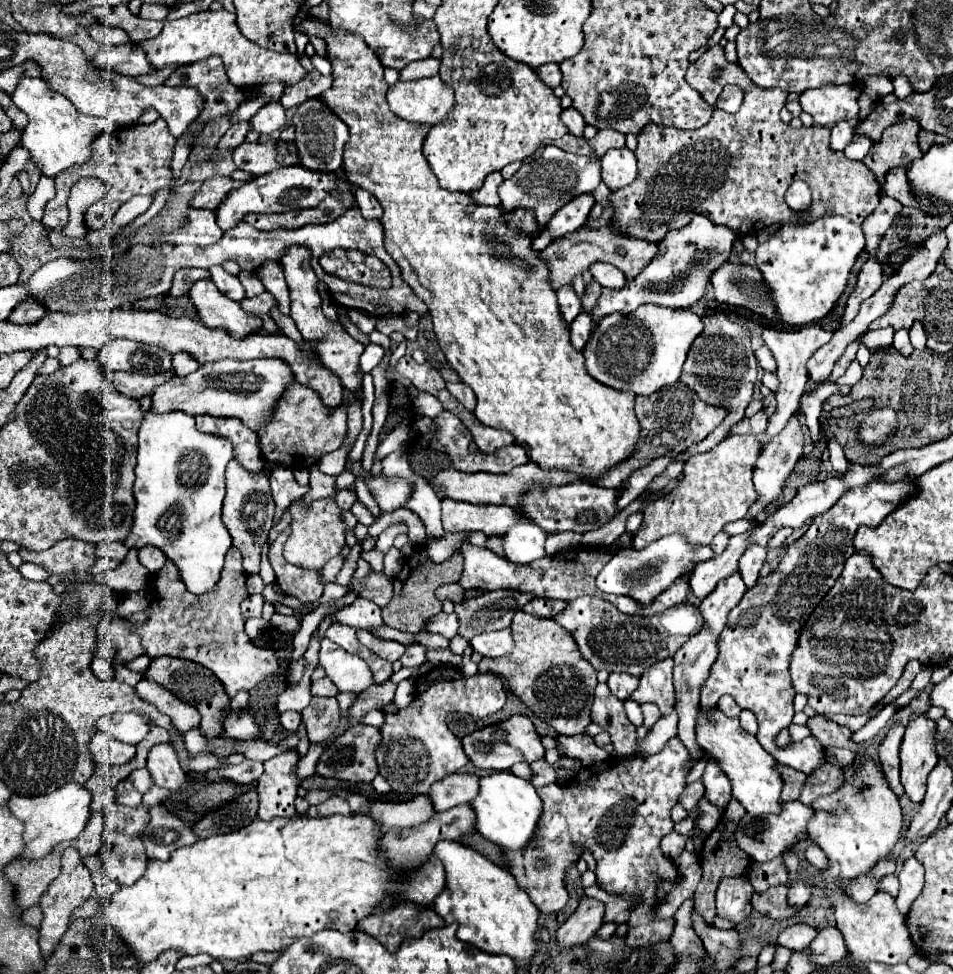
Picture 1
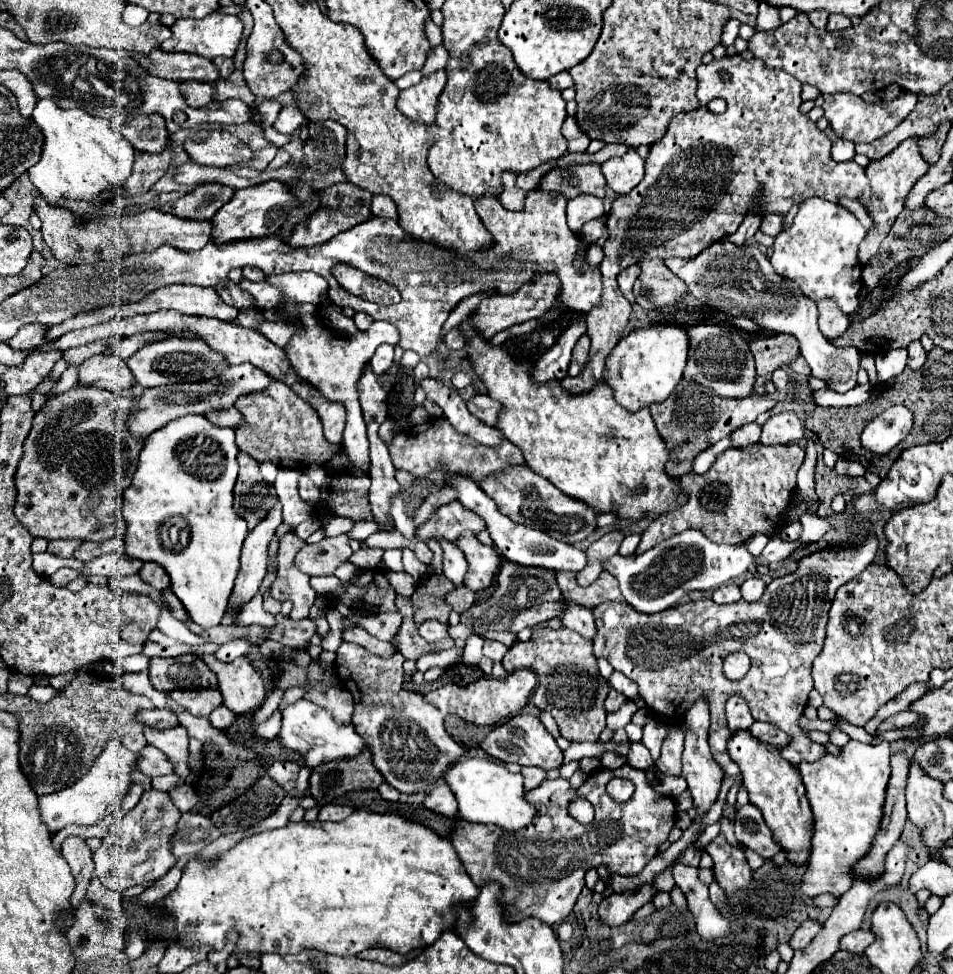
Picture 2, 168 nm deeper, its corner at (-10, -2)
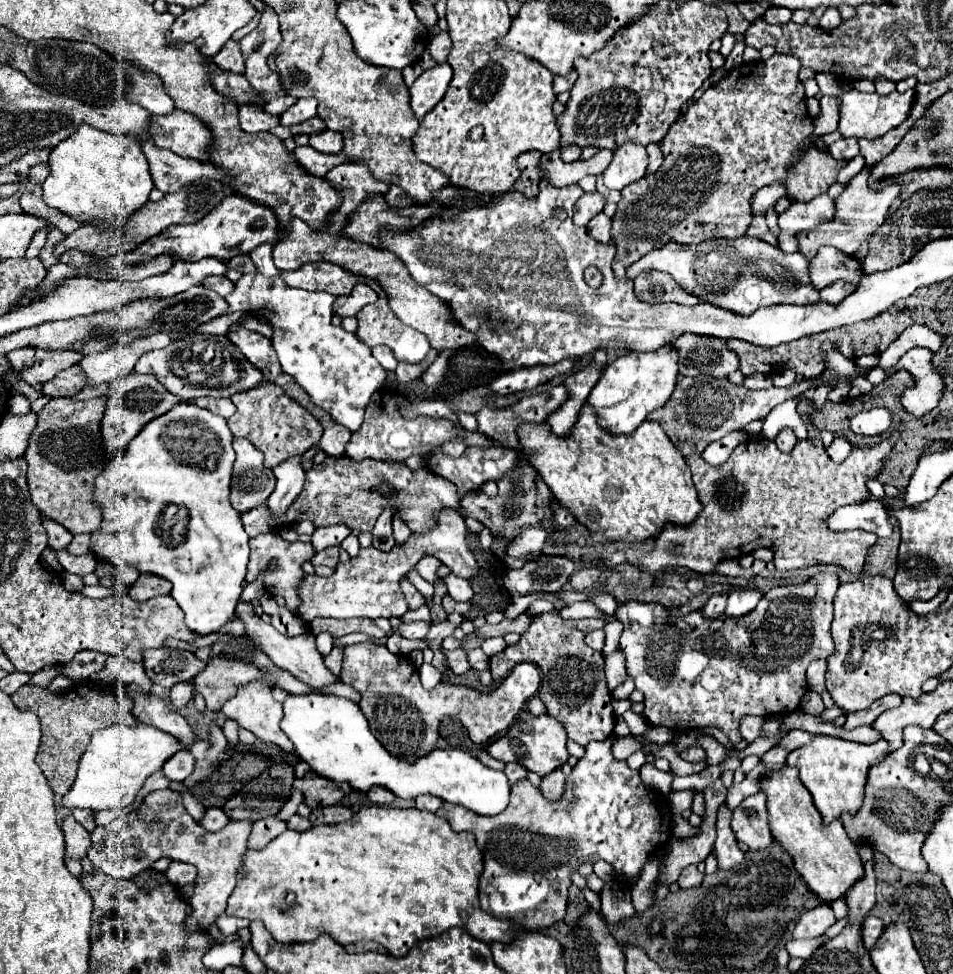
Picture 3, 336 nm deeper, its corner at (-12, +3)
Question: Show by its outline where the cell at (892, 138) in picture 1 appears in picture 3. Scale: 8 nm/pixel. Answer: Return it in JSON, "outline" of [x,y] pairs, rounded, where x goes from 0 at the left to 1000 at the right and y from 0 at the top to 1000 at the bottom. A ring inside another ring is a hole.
{"outline":[[[906,174],[889,188],[887,196],[876,204],[876,221],[868,231],[859,231],[851,237],[836,241],[838,260],[853,266],[857,262],[859,254],[872,252],[872,254],[880,256],[882,260],[891,262],[891,260],[897,260],[906,252],[906,247],[910,247],[927,231],[927,227],[931,225],[931,219],[933,219],[933,210],[943,202],[945,194],[941,194],[941,190],[935,190],[933,194],[916,196],[910,192],[912,178],[914,178],[914,174]]]}

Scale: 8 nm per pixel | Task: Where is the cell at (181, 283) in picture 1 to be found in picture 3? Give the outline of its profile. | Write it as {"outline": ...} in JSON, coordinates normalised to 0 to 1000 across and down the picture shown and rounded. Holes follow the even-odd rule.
{"outline":[[[219,282],[213,286],[213,295],[224,297],[226,301],[230,301],[232,305],[238,305],[244,299],[244,291],[238,284],[230,284],[230,282]]]}

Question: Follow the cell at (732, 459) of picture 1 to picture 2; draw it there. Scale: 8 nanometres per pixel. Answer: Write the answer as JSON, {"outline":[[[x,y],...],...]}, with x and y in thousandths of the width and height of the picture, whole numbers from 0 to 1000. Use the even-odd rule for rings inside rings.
{"outline":[[[799,454],[784,460],[763,460],[752,468],[740,487],[719,487],[712,499],[721,505],[721,515],[689,530],[673,548],[668,567],[677,567],[692,556],[721,544],[736,544],[746,556],[778,559],[790,548],[805,548],[817,542],[820,526],[830,515],[834,489],[845,470],[845,460],[836,456],[803,458]]]}

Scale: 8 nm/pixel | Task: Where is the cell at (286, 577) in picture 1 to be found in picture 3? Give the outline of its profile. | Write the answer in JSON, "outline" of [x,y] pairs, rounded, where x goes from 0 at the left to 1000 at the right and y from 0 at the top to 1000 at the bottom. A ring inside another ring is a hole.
{"outline":[[[277,547],[263,552],[261,554],[261,562],[262,571],[257,599],[268,597],[268,594],[276,588],[276,586],[273,586],[273,575],[284,576],[289,574],[289,576],[291,576],[291,584],[284,586],[284,588],[280,588],[280,592],[276,594],[276,601],[278,601],[278,605],[280,605],[282,611],[295,611],[295,613],[301,617],[301,623],[307,627],[307,625],[312,623],[312,597],[318,592],[316,580],[328,572],[326,557],[316,557],[316,555],[301,557],[301,555],[297,555],[291,547]]]}

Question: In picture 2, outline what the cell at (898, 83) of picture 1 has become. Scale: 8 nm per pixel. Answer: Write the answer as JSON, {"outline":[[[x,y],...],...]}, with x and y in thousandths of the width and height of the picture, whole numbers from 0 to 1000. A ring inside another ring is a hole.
{"outline":[[[893,94],[887,97],[866,97],[864,99],[864,113],[866,113],[866,121],[870,123],[872,131],[878,136],[880,142],[893,144],[897,148],[901,146],[916,146],[918,142],[935,136],[939,129],[943,129],[943,125],[960,111],[962,107],[962,99],[956,94],[945,94],[937,105],[924,105],[924,107],[910,107],[903,99],[897,99]]]}

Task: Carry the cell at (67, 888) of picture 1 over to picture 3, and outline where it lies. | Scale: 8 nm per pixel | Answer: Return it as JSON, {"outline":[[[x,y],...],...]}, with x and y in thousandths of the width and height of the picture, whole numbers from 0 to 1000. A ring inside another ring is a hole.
{"outline":[[[77,837],[68,839],[64,845],[64,851],[68,855],[68,888],[72,892],[72,896],[77,896],[79,900],[85,898],[85,882],[91,878],[91,872],[95,868],[93,855],[89,853],[87,847],[83,847]]]}

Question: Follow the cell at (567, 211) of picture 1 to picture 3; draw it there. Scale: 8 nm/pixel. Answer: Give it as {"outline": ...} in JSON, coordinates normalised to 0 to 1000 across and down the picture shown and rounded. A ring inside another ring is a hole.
{"outline":[[[614,198],[605,210],[603,210],[603,217],[601,217],[601,229],[603,231],[610,231],[614,233],[624,221],[629,221],[635,213],[635,204],[631,198]]]}

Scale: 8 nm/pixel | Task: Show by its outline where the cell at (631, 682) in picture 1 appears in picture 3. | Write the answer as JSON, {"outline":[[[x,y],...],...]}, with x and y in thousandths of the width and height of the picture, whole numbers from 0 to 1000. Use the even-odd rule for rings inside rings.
{"outline":[[[645,666],[641,672],[635,675],[635,695],[639,709],[643,709],[652,699],[656,699],[658,687],[656,687],[656,672],[652,666]]]}

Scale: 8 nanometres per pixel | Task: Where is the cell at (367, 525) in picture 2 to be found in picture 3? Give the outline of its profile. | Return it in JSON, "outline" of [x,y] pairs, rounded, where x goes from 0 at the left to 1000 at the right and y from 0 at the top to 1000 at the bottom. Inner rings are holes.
{"outline":[[[347,539],[347,541],[337,541],[337,543],[331,543],[331,547],[326,549],[326,560],[328,560],[328,566],[335,568],[343,562],[354,562],[358,560],[358,555],[366,549],[368,545],[362,541],[362,539]]]}

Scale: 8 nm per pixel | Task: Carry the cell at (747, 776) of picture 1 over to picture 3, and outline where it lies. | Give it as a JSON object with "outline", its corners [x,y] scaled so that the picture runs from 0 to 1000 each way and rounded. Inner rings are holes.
{"outline":[[[822,785],[817,792],[811,792],[799,800],[799,812],[805,816],[807,847],[813,863],[817,863],[834,884],[834,892],[841,896],[849,913],[861,921],[866,927],[876,923],[887,923],[893,909],[908,900],[906,884],[899,870],[891,863],[891,857],[882,843],[876,841],[874,849],[866,849],[861,835],[853,826],[851,814],[836,802],[836,790]]]}

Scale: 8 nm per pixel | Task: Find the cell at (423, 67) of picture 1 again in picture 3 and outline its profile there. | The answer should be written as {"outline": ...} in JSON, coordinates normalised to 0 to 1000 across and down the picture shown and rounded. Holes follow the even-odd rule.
{"outline":[[[463,32],[459,38],[454,38],[452,44],[450,44],[450,48],[448,48],[448,52],[452,54],[452,59],[454,59],[459,65],[469,63],[469,56],[471,56],[471,52],[473,52],[473,40],[471,40],[471,34]]]}

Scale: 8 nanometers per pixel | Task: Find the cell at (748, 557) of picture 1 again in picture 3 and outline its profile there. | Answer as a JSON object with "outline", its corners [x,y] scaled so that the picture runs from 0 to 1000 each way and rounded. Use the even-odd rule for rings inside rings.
{"outline":[[[771,607],[763,613],[763,623],[761,623],[761,631],[763,633],[780,633],[784,629],[788,629],[796,615],[799,615],[799,607]]]}

